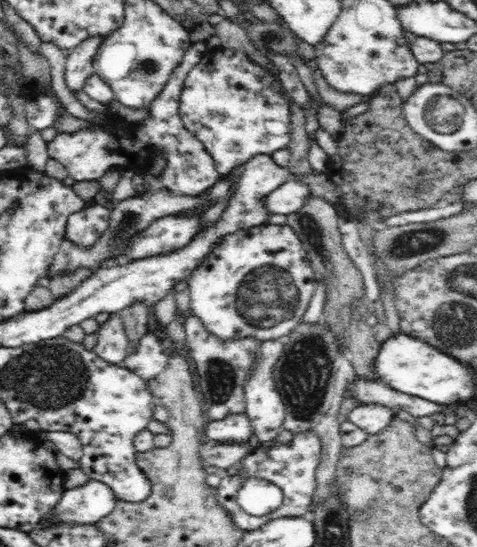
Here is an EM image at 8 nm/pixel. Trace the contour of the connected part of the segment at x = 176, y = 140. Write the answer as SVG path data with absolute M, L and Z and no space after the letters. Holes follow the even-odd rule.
M205 41L193 43L182 54L182 59L169 75L165 88L151 101L150 117L142 122L127 123L114 117L107 105L94 101L84 91L74 93L76 99L92 113L106 115L108 120L96 120L91 126L73 133L58 132L55 138L48 142L47 150L50 158L60 162L72 179L80 181L97 181L104 176L110 168L118 171L136 171L146 175L152 182L162 185L167 191L178 196L195 197L205 194L222 179L222 175L216 170L216 162L206 152L205 145L190 133L183 124L179 113L179 101L186 74L200 61L204 61L204 55L208 52ZM162 154L166 160L166 169L157 177L150 178L147 169L152 165L152 159Z

